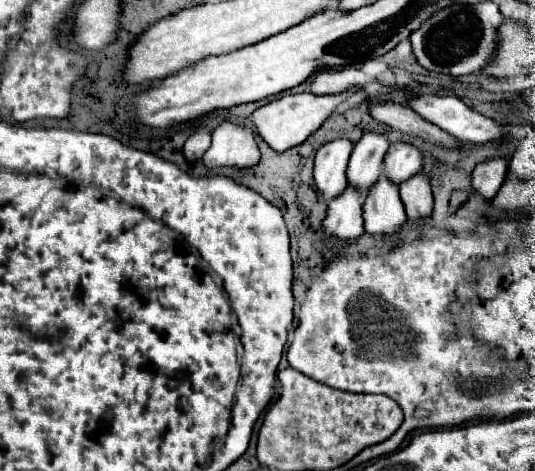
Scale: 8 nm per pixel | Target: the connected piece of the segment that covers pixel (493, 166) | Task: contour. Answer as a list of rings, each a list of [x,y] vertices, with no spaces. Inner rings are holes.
[[[491,159],[473,169],[471,185],[485,201],[491,201],[497,195],[501,183],[505,183],[505,175],[507,163],[503,159]]]

